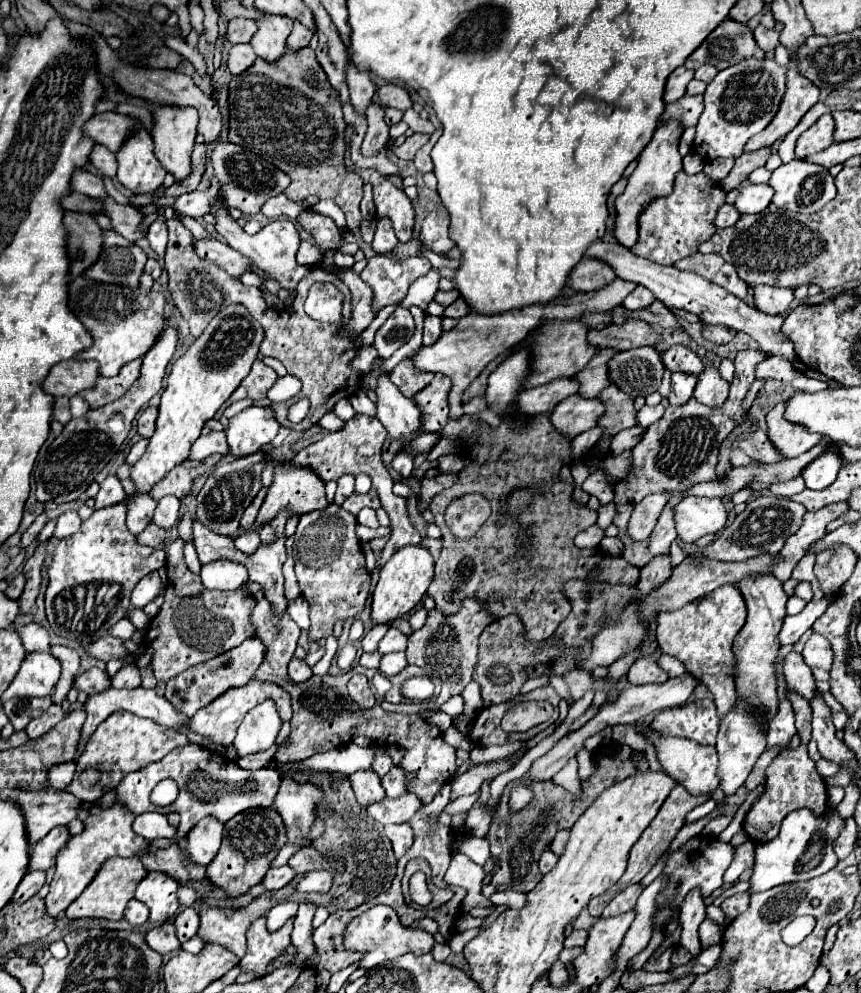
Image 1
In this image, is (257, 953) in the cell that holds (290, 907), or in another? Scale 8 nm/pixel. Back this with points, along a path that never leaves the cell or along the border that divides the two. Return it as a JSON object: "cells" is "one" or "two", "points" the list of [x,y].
{"cells":"two","points":[[265,917],[269,932],[279,931],[290,919],[293,919]]}

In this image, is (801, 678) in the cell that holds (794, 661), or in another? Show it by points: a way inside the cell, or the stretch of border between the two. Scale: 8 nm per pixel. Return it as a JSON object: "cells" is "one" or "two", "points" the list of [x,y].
{"cells":"one","points":[[792,671]]}

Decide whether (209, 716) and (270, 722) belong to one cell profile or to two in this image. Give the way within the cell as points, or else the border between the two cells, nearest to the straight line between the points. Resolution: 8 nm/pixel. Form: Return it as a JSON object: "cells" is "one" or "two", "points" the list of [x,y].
{"cells":"two","points":[[232,744],[232,741],[236,738],[239,724],[244,720],[248,711],[256,708],[264,701],[273,701],[277,714],[283,722]]}

